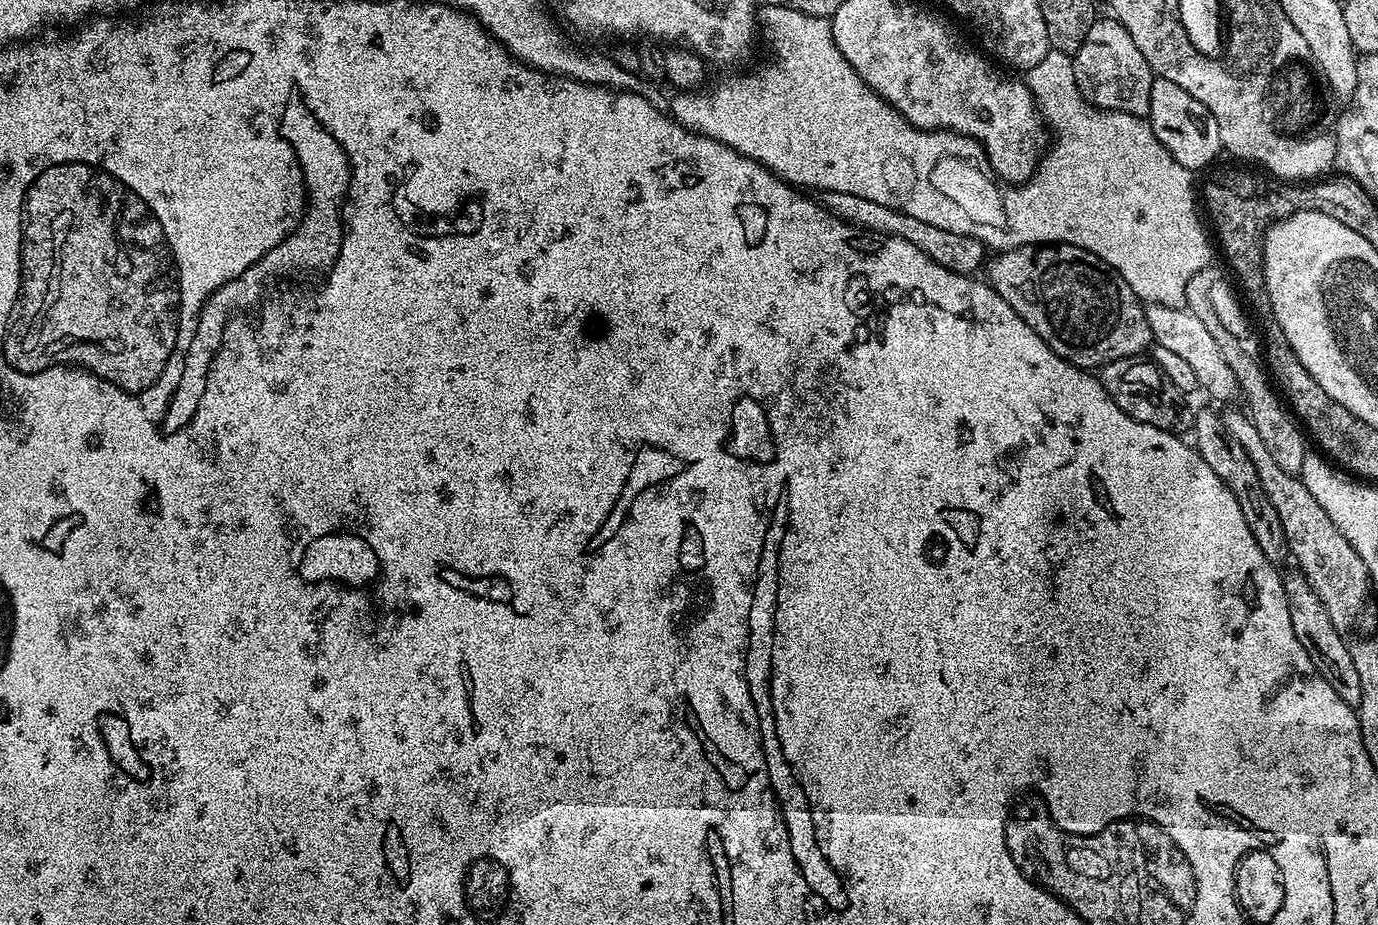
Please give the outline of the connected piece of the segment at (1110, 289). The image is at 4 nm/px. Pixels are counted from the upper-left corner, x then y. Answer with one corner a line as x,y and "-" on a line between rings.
1056,242
1051,246
1009,248
993,256
996,257
993,260
991,257
986,264
986,273
988,272
986,282
1001,298
1006,302
1010,302
1010,310
1014,310
1014,314
1018,314
1018,318
1022,318
1022,322
1026,322
1026,326
1030,326
1030,330
1034,330
1038,334
1038,338
1042,338
1042,342
1046,342
1050,346
1050,350
1054,350
1054,354
1058,354
1063,360
1068,360
1078,368
1096,370
1118,359
1139,357
1153,347
1154,341
1145,305
1142,303
1140,297
1134,294
1134,290
1130,290
1130,286
1125,280
1116,273
1116,269
1109,266
1101,256
1095,256
1095,254
1087,252
1084,248
1063,242

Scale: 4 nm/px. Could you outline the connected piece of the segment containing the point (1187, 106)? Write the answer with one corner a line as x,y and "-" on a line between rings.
1153,79
1150,86
1150,110
1146,119
1162,146
1166,146
1172,157
1189,170
1204,168
1216,155
1221,155
1222,145
1214,114
1210,114
1210,110
1206,110
1198,98
1190,98
1182,86
1174,86
1174,82

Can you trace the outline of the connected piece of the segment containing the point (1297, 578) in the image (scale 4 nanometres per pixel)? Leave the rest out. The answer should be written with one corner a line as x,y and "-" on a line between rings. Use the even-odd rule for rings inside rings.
1293,570
1289,576
1285,575
1283,581
1284,593
1290,606
1290,618
1298,642
1302,642
1306,654
1310,654
1316,669
1323,674
1326,682
1330,682
1330,686
1334,686
1338,696
1350,705
1359,705
1361,684
1358,682
1358,672
1354,668
1354,661
1350,658
1345,643
1338,638
1338,633
1330,622
1330,616
1326,612
1326,606
1322,604
1322,599
1315,593
1304,573
1299,570

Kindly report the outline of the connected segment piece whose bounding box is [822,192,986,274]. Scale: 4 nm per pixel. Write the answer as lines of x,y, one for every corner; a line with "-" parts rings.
841,192
823,193
822,203
829,212
836,213
841,220
847,220
849,224
863,230
868,234
878,236
893,236
902,238
906,242
918,246
938,266
946,266
951,272
963,272
965,274
976,274
985,267
986,245
978,238
966,234
954,234
950,230
938,230
938,226
918,222
918,218
910,218
910,214
899,212
888,206
878,206
878,202
870,202
866,198
858,198
858,194
842,194

